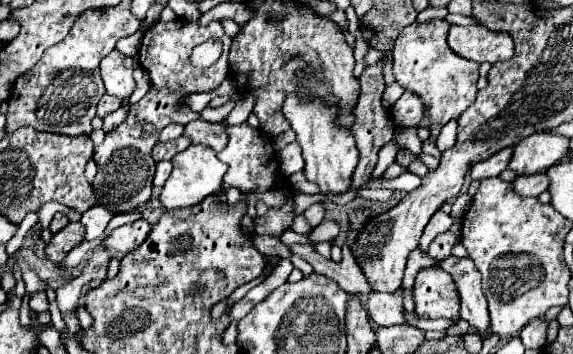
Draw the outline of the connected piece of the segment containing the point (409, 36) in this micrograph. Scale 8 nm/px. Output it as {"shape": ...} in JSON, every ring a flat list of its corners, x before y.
{"shape":[[429,20,429,22,413,22,401,30,395,48,393,48,393,74,395,80,405,86,405,90,415,92,423,102,431,116,431,136,437,136,439,130,451,120,459,118,463,110,467,110,477,94,477,78,479,64,469,62,457,56,447,46,447,30,449,22,445,20]]}

